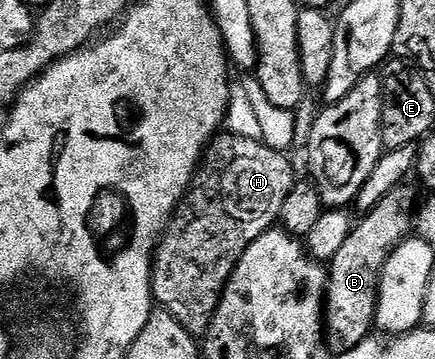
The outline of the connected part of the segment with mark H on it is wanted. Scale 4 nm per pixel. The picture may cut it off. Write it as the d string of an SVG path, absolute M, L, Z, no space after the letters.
M227 133L217 134L212 142L208 144L202 156L202 162L192 177L191 187L184 192L183 200L176 207L171 219L168 220L168 226L165 227L159 243L156 244L156 250L152 257L152 297L163 310L170 312L194 337L203 336L204 332L207 331L208 323L214 317L214 313L220 304L220 295L224 292L228 279L234 273L236 263L242 257L242 253L246 253L246 249L250 249L250 245L254 241L258 241L258 237L262 237L262 233L273 230L277 226L286 196L289 195L293 185L298 182L298 175L292 172L292 163L287 159L288 157L285 152L275 151L258 140Z

